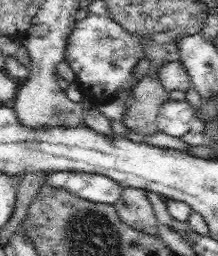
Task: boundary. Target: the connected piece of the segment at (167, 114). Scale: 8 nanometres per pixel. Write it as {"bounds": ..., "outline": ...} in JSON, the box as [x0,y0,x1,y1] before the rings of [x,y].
{"bounds":[158,100,197,137],"outline":[[[168,100],[158,110],[158,128],[170,136],[181,137],[190,131],[192,122],[197,119],[193,106],[186,100]]]}

